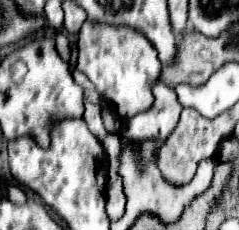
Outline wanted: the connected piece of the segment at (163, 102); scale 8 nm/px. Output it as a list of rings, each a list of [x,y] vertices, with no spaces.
[[[158,81],[154,85],[154,105],[150,111],[140,113],[138,117],[132,117],[130,123],[122,127],[122,133],[126,137],[162,137],[168,139],[168,135],[178,125],[182,105],[170,85],[164,81]]]

